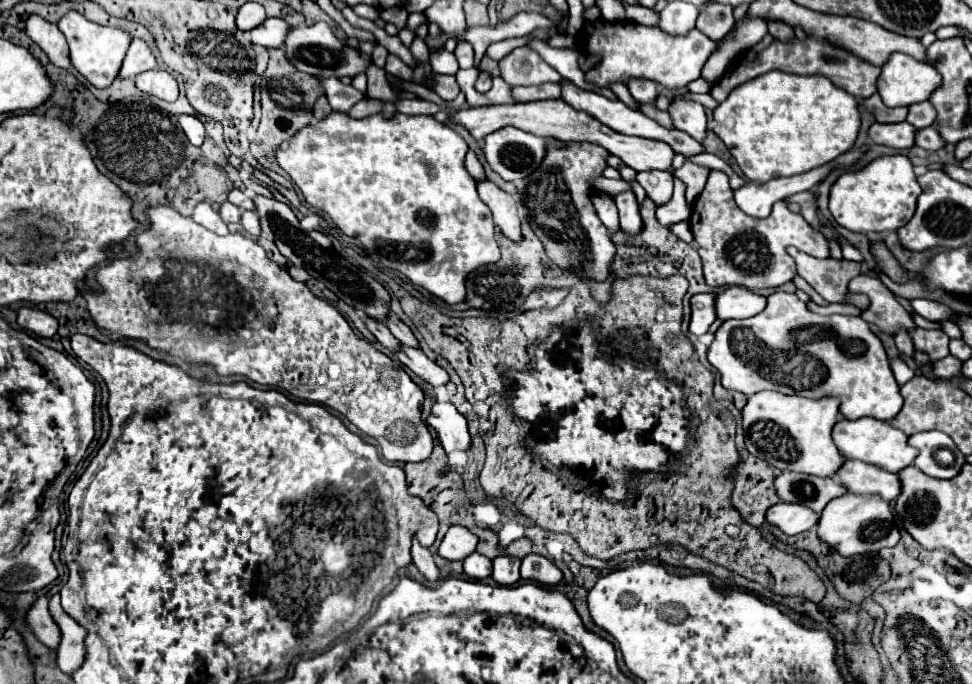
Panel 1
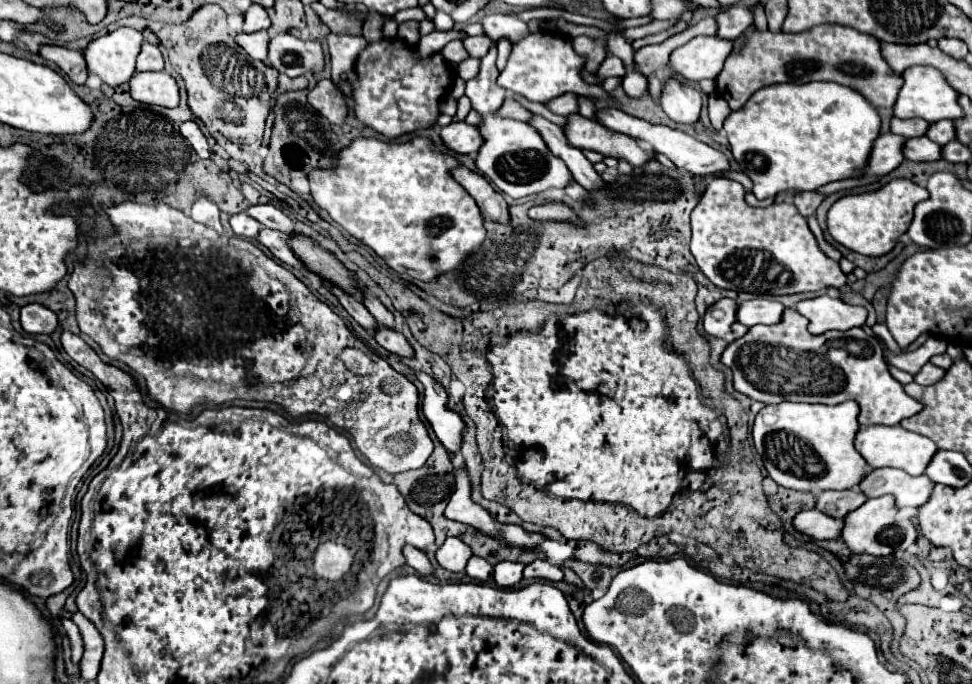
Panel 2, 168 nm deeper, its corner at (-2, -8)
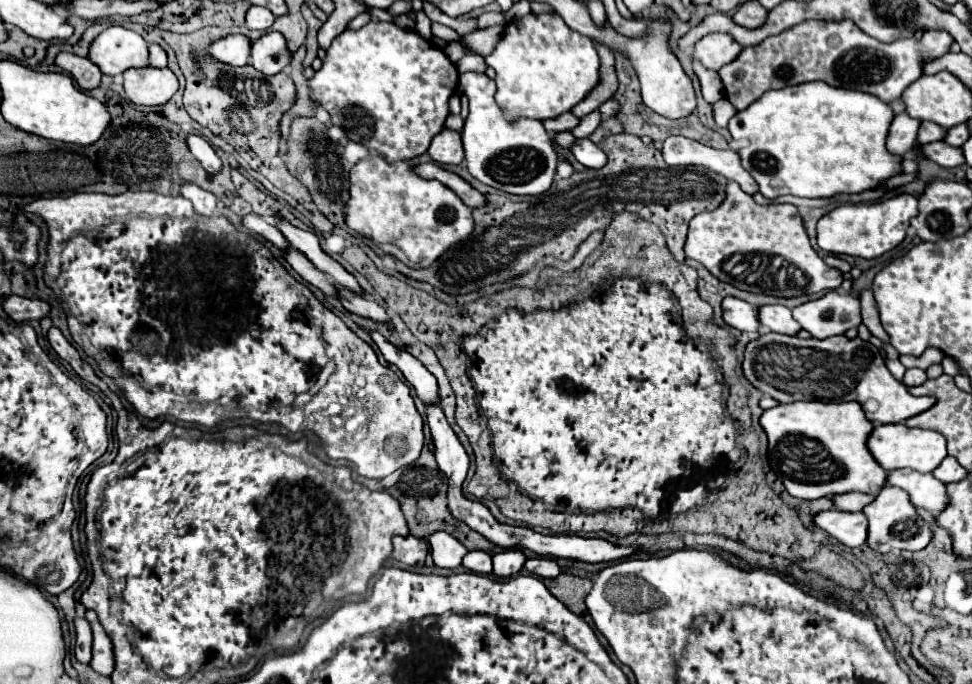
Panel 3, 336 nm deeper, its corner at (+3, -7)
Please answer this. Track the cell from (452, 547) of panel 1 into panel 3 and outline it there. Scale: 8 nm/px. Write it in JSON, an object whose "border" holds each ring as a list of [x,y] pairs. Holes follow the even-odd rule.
{"border":[[[437,531],[435,535],[429,537],[429,547],[431,547],[431,555],[437,567],[445,567],[445,569],[455,569],[461,565],[461,559],[465,557],[467,549],[449,533]]]}

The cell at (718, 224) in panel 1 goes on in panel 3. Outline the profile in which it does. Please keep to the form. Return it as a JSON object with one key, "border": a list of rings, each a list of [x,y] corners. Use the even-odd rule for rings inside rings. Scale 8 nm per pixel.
{"border":[[[735,181],[727,183],[725,199],[717,209],[697,213],[691,219],[685,255],[699,261],[723,283],[773,297],[819,293],[825,289],[837,289],[843,283],[841,271],[827,267],[811,247],[795,205],[757,205]]]}

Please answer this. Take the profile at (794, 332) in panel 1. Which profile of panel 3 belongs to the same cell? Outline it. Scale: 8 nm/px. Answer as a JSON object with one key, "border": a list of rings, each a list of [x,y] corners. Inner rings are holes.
{"border":[[[779,333],[759,335],[759,339],[747,343],[741,369],[745,379],[755,389],[779,403],[857,401],[873,425],[901,423],[917,413],[927,411],[935,403],[933,397],[913,397],[907,393],[907,387],[899,383],[885,367],[879,349],[859,337],[849,339],[839,335],[821,341],[815,337],[801,339]]]}

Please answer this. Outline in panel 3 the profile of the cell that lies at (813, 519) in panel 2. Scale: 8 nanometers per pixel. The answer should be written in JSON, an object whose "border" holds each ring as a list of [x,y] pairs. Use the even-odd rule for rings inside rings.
{"border":[[[819,511],[813,515],[813,523],[847,547],[859,547],[867,539],[867,519],[861,513]]]}

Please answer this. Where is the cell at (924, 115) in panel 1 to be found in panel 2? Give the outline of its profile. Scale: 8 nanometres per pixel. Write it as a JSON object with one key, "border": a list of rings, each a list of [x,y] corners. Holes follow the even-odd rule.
{"border":[[[940,120],[938,124],[932,124],[928,134],[926,134],[932,142],[938,142],[940,146],[952,142],[956,138],[956,132],[954,132],[954,122],[952,120]]]}

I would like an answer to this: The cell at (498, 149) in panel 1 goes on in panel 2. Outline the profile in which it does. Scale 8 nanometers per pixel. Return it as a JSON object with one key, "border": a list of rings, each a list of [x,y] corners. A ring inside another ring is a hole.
{"border":[[[492,48],[480,60],[478,76],[468,80],[466,90],[464,90],[464,94],[472,100],[472,108],[482,116],[482,120],[478,122],[478,130],[480,130],[480,136],[484,138],[484,144],[478,150],[476,168],[498,190],[502,190],[504,194],[508,194],[512,198],[526,198],[526,196],[544,192],[546,188],[552,188],[552,186],[564,188],[572,180],[572,176],[570,176],[566,164],[560,158],[552,156],[552,152],[548,152],[548,146],[544,144],[544,140],[540,138],[536,128],[526,122],[502,118],[498,114],[498,110],[504,102],[506,90],[496,84],[496,78],[498,78],[496,48]]]}

